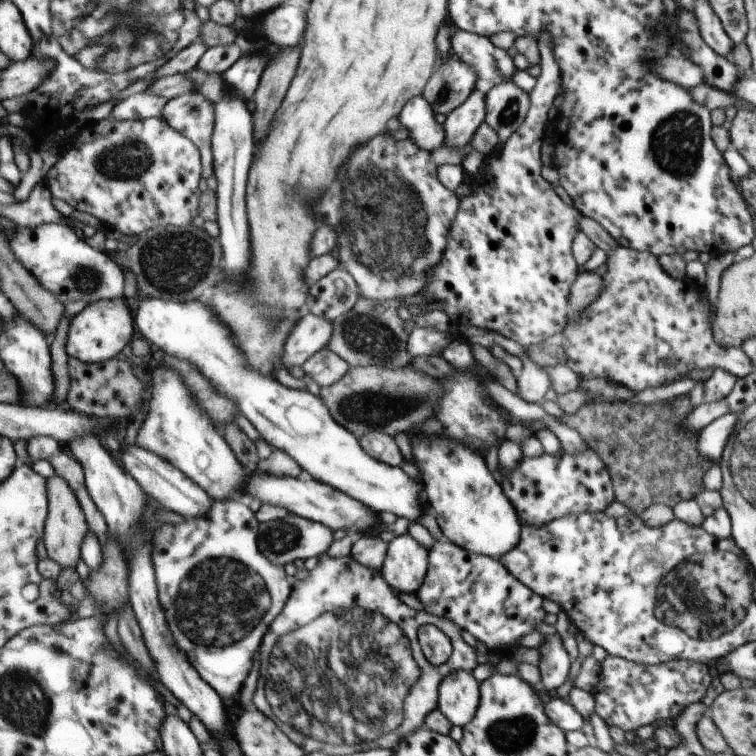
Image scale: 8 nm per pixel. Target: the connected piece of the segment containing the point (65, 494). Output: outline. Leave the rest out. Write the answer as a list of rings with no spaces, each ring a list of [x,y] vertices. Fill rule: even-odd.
[[[55,474],[54,477],[48,478],[47,486],[50,494],[50,514],[46,520],[46,534],[43,538],[47,556],[56,560],[62,568],[75,568],[75,564],[82,560],[82,544],[91,530],[86,511],[83,510],[78,495],[62,476]]]

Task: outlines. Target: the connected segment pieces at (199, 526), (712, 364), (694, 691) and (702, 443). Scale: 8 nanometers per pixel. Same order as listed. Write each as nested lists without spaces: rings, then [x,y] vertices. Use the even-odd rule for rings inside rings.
[[[245,499],[214,501],[211,510],[207,513],[207,516],[203,516],[203,518],[189,518],[187,522],[181,522],[181,524],[167,524],[167,526],[163,526],[163,528],[157,532],[155,548],[153,548],[153,562],[155,562],[155,570],[157,570],[159,596],[161,596],[161,602],[163,602],[165,610],[167,610],[169,626],[171,626],[171,630],[173,630],[179,646],[187,652],[189,660],[198,668],[199,674],[223,696],[223,700],[225,700],[228,705],[241,694],[241,688],[243,688],[243,684],[245,684],[245,680],[247,680],[247,676],[249,676],[249,672],[251,672],[251,668],[253,668],[255,652],[257,652],[257,650],[261,648],[261,644],[263,644],[263,636],[269,632],[273,620],[281,614],[281,610],[283,610],[287,604],[287,600],[291,598],[291,578],[289,578],[286,573],[286,568],[277,566],[262,553],[259,546],[260,528],[261,522],[258,519],[258,515],[249,508]]]
[[[616,245],[615,248],[611,249],[606,254],[605,263],[605,272],[600,276],[601,286],[599,294],[597,298],[588,304],[584,311],[581,311],[581,317],[578,318],[578,321],[570,321],[565,325],[565,328],[556,337],[556,341],[559,346],[562,348],[562,358],[564,360],[563,364],[577,374],[579,379],[590,379],[590,378],[606,378],[615,384],[625,386],[631,390],[631,392],[641,392],[641,390],[645,390],[645,388],[657,388],[657,386],[661,386],[661,384],[666,384],[673,382],[673,380],[678,380],[683,378],[693,370],[693,368],[711,368],[713,369],[721,369],[729,374],[732,374],[734,377],[745,377],[749,373],[753,372],[753,364],[750,361],[750,358],[747,354],[739,347],[720,347],[715,341],[714,338],[711,338],[711,328],[709,326],[712,325],[713,315],[710,317],[709,312],[713,312],[714,308],[712,306],[712,310],[709,310],[709,304],[707,304],[708,300],[705,300],[707,296],[701,296],[699,294],[699,290],[695,288],[695,284],[687,290],[687,286],[685,286],[685,280],[681,282],[679,279],[675,279],[672,275],[668,275],[666,271],[662,269],[660,264],[658,263],[658,259],[655,258],[654,255],[646,253],[634,251],[633,249],[622,247]],[[665,358],[675,358],[677,360],[677,364],[675,366],[665,365]]]
[[[607,655],[600,664],[600,677],[593,690],[594,711],[607,726],[634,732],[639,726],[661,719],[674,719],[683,708],[701,701],[711,682],[708,666],[697,661],[675,659],[656,665],[632,663]]]
[[[727,413],[716,418],[698,432],[697,449],[705,459],[715,464],[719,462],[721,452],[725,448],[727,438],[732,434],[736,420],[735,413]]]

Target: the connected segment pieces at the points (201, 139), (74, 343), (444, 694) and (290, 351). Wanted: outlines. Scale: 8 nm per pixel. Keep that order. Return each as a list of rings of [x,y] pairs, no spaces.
[[[193,91],[171,99],[165,105],[162,116],[175,130],[186,135],[199,147],[202,154],[202,177],[211,178],[214,174],[212,138],[216,123],[213,103],[206,96]]]
[[[125,298],[115,300],[95,301],[87,305],[79,314],[73,316],[68,338],[68,353],[86,363],[105,362],[111,358],[121,356],[121,350],[133,340],[135,336],[135,316],[131,314]]]
[[[459,669],[439,685],[438,709],[452,725],[461,728],[471,720],[481,700],[478,683],[471,671]]]
[[[307,314],[292,330],[285,345],[285,364],[302,367],[319,349],[326,348],[332,333],[329,319]]]

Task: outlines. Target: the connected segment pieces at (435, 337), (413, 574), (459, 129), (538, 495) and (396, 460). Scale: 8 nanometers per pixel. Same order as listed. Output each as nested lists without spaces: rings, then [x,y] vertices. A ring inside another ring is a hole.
[[[413,328],[406,340],[406,351],[411,358],[416,356],[435,355],[447,346],[451,339],[449,333],[439,333],[429,328]]]
[[[407,533],[392,538],[379,572],[396,593],[413,594],[425,580],[427,552]]]
[[[474,88],[469,96],[445,117],[442,127],[446,146],[469,144],[470,138],[485,120],[485,100],[486,95]]]
[[[587,447],[577,454],[567,454],[560,448],[555,454],[541,453],[537,457],[521,457],[520,461],[512,468],[511,473],[502,472],[497,467],[500,476],[500,487],[514,507],[521,525],[540,527],[548,522],[561,518],[565,515],[578,515],[581,513],[601,513],[609,502],[613,502],[613,491],[611,490],[611,478],[609,468],[602,461],[600,456]]]
[[[370,431],[358,438],[362,449],[372,459],[385,463],[392,467],[399,467],[402,461],[401,454],[389,435],[381,434],[381,431]]]

